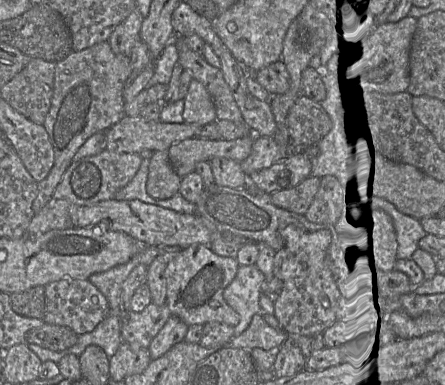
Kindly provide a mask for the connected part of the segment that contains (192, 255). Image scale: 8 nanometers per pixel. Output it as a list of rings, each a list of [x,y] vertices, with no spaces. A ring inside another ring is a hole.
[[[194,244],[169,255],[166,305],[172,316],[180,318],[187,326],[220,322],[235,327],[240,317],[224,301],[223,292],[234,280],[239,266],[235,258],[219,256],[208,245],[203,244]]]

